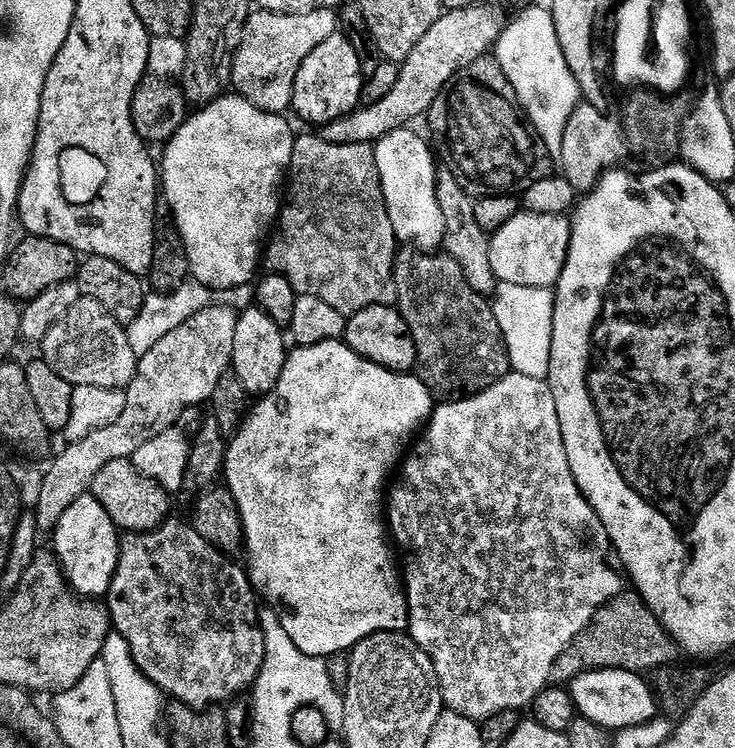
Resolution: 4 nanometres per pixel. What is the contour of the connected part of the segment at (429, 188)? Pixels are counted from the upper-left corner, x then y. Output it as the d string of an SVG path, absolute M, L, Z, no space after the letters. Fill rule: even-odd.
M405 126L375 141L376 169L380 171L380 185L388 217L401 245L429 254L443 245L446 218L436 197L438 165L428 144L411 127Z

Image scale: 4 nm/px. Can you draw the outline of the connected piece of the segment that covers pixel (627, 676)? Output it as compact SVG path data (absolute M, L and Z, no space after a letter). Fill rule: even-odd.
M593 668L591 672L580 672L570 681L570 695L576 703L576 711L587 719L589 725L596 724L601 730L624 728L639 729L651 724L658 716L658 696L638 672Z

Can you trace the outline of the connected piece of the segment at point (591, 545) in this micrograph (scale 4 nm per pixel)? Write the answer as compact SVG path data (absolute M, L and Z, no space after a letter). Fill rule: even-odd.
M509 371L508 375L503 376L497 384L490 385L486 391L479 392L477 396L466 396L462 400L453 400L441 404L444 405L442 405L441 408L439 405L439 407L433 411L432 418L423 429L422 435L415 441L414 447L403 457L402 463L399 465L398 473L400 472L400 477L397 478L396 485L394 485L393 488L391 485L390 491L386 496L386 520L390 525L390 536L394 541L395 547L397 549L400 547L401 550L404 551L404 560L402 556L402 580L406 585L406 595L408 597L408 627L406 631L408 635L412 637L413 642L431 658L432 672L434 673L436 683L440 685L445 705L447 705L451 711L462 714L466 718L477 722L487 722L491 720L493 716L499 716L502 712L521 710L520 708L522 707L525 709L528 705L531 705L539 692L543 692L545 688L549 687L550 670L554 666L557 657L555 653L550 654L550 649L554 646L554 640L559 644L557 647L559 653L567 652L570 647L569 643L575 643L577 638L584 633L584 629L592 623L592 619L596 617L596 612L599 608L604 607L608 601L615 600L617 596L625 591L624 584L626 585L626 580L619 571L616 573L615 570L604 561L604 544L606 548L604 527L595 510L588 505L587 498L580 493L580 488L576 484L574 474L570 470L570 462L566 458L566 446L562 442L562 426L558 422L558 410L554 406L552 391L548 389L548 385L545 381L539 380L538 378L526 378L522 374Z

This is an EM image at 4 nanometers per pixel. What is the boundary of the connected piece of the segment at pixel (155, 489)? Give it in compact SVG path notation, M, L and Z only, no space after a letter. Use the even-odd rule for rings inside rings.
M131 459L115 460L106 466L94 478L90 489L91 495L104 507L117 529L125 533L153 532L169 519L172 508L170 493L160 484L156 484L149 476L141 475Z

